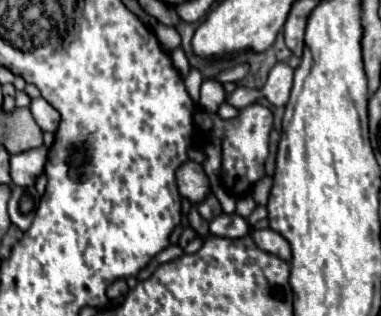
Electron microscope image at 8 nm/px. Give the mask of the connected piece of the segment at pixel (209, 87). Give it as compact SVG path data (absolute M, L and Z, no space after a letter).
M206 78L202 82L202 88L200 88L200 100L198 100L200 108L206 110L206 112L216 114L224 100L226 100L224 86L216 78Z

